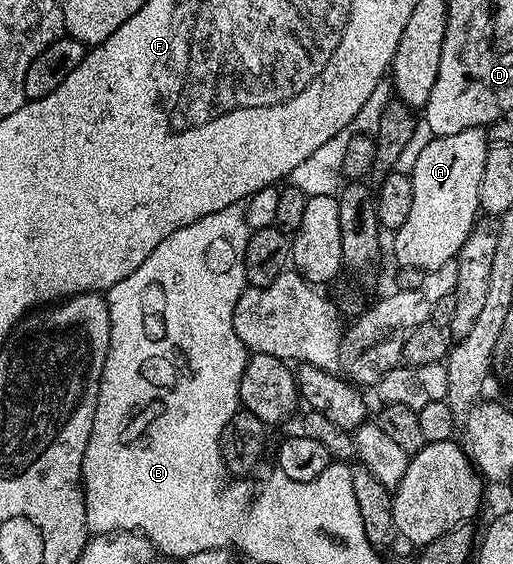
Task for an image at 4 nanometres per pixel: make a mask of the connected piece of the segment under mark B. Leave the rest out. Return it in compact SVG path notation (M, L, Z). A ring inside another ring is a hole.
M241 204L227 206L227 210L219 210L215 214L207 214L207 218L199 218L199 222L191 222L191 226L183 226L183 230L175 230L171 238L163 238L165 252L157 252L157 316L125 316L125 324L117 324L117 356L105 356L103 362L104 376L101 378L97 405L95 406L95 418L91 426L91 438L87 442L87 450L83 454L83 466L81 467L81 483L85 490L85 513L87 514L87 526L90 533L104 534L107 532L135 532L138 531L145 536L153 545L159 548L197 548L197 492L205 492L205 508L213 508L213 484L226 484L227 473L225 463L221 457L221 435L226 420L230 420L239 411L240 400L240 379L243 378L244 368L249 362L250 353L239 342L233 325L233 311L235 302L239 302L241 293L245 291L245 251L251 231L248 226L245 210Z

